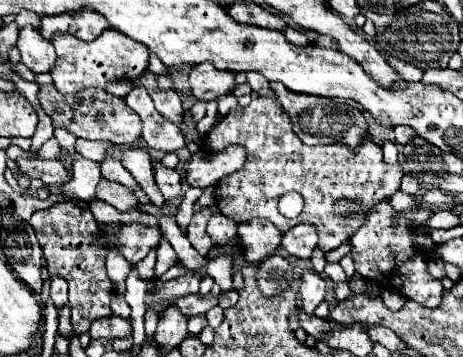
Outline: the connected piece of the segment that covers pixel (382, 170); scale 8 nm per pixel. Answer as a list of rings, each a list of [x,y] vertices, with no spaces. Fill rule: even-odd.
[[[258,97],[247,107],[235,107],[221,123],[213,125],[205,139],[203,149],[207,153],[219,153],[229,145],[241,145],[247,149],[247,161],[243,169],[227,175],[227,195],[215,195],[219,211],[235,223],[247,223],[255,217],[269,219],[281,233],[287,233],[297,223],[311,223],[319,233],[319,249],[331,251],[353,235],[359,227],[357,219],[341,219],[333,213],[337,199],[353,199],[363,207],[389,199],[401,185],[403,171],[397,165],[383,161],[383,151],[369,137],[363,137],[359,147],[349,149],[345,143],[309,147],[303,145],[291,131],[289,117],[282,110],[278,99]],[[287,191],[299,191],[305,199],[301,217],[288,219],[277,209],[277,201]]]

